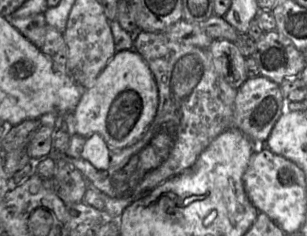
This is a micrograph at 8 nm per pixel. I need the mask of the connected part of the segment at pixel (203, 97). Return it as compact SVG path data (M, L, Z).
M140 30L133 37L133 49L148 64L158 88L157 112L143 136L129 147L109 150L109 165L106 169L98 169L91 162L81 157L70 157L65 152L52 151L48 157L70 163L90 185L110 197L139 200L166 180L190 170L209 144L224 130L232 127L237 89L231 87L216 71L208 49L171 41L163 32Z

